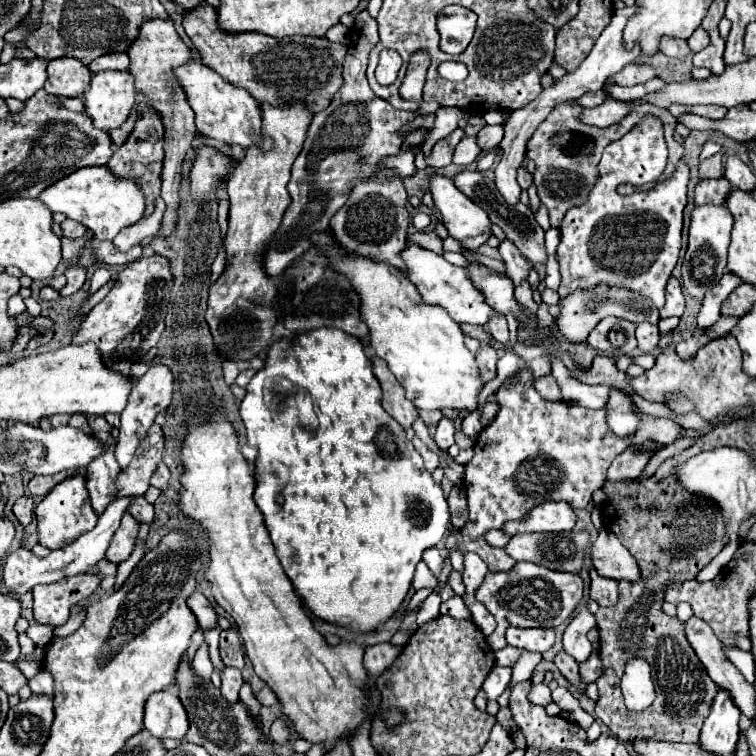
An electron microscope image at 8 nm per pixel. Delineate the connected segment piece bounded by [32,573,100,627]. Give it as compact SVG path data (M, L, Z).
M92 573L66 577L54 585L38 585L34 593L34 619L42 625L58 627L68 621L70 607L88 595L92 595L100 585L100 577Z

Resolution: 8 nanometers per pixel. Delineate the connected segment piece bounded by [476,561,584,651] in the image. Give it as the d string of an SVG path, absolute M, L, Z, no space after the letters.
M528 561L516 563L506 573L486 573L484 583L476 591L476 599L486 605L486 609L494 615L498 627L490 637L494 651L504 647L504 631L508 627L558 627L562 625L576 605L582 599L582 579L574 573L552 571L542 565L532 565Z

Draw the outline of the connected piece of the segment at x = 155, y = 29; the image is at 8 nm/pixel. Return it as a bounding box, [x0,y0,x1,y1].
[128,19,196,239]

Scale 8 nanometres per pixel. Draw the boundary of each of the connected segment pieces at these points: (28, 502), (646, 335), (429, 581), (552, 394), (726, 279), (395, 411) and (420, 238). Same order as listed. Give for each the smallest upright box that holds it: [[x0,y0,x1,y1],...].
[[14,497,34,527],[636,323,660,351],[411,561,438,590],[536,375,562,401],[698,273,740,327],[372,357,418,427],[406,231,444,255]]

